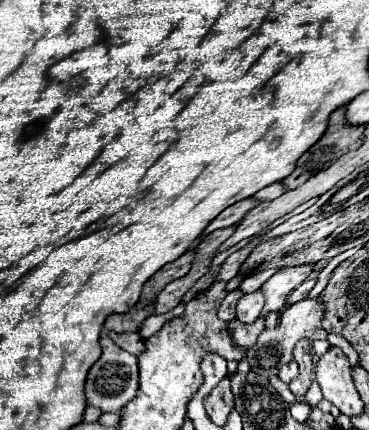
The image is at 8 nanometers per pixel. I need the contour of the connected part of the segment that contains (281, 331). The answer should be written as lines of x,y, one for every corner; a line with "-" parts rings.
306,297
302,301
298,301
296,305
290,305
282,317
280,317
280,325
276,329
264,329
256,341
254,347
248,349
246,353
246,361
250,363
252,371
258,375
276,375
280,371
280,363
290,363
292,361
292,351
294,345
298,343
298,339
326,339
326,331
322,329
322,319
324,319
324,303
320,301
320,297

